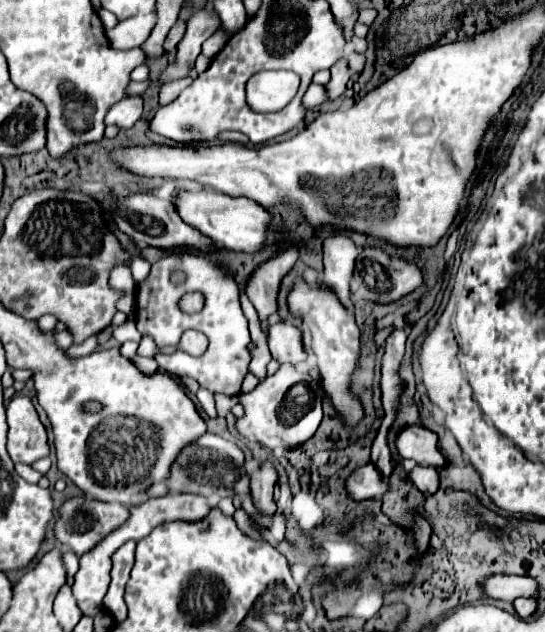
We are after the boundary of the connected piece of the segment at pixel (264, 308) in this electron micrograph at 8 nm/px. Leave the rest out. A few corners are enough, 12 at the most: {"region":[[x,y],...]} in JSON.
{"region":[[285,246],[277,258],[253,272],[245,294],[255,306],[265,334],[277,312],[281,280],[297,250]]}

